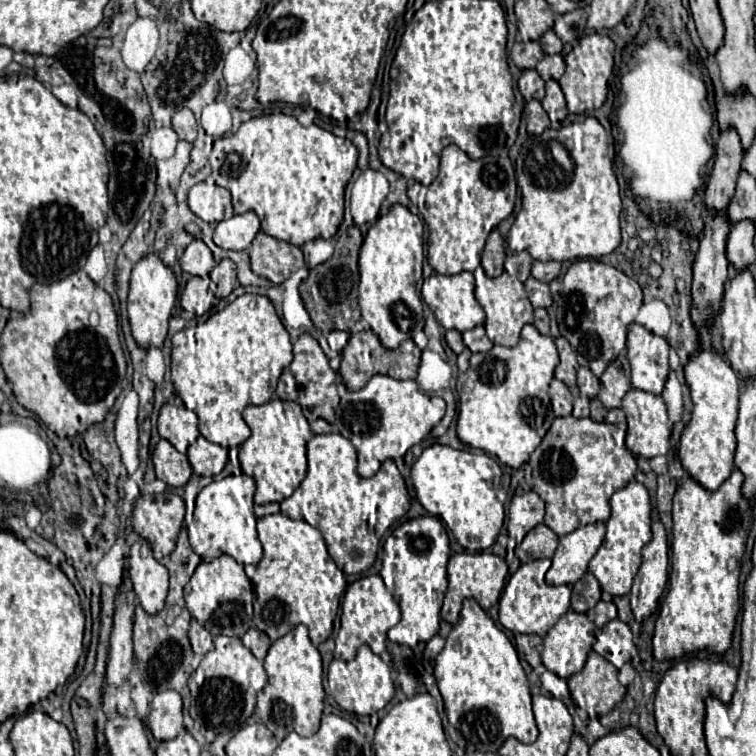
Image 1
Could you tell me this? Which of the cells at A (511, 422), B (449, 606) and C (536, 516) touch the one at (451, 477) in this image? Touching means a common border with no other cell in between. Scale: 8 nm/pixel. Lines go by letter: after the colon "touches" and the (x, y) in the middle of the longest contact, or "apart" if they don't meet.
A: touches (491, 456)
B: touches (476, 551)
C: touches (506, 511)

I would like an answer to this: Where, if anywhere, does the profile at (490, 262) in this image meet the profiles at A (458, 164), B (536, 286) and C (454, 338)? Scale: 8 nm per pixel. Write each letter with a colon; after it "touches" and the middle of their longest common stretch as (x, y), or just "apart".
A: touches (484, 246)
B: apart
C: apart

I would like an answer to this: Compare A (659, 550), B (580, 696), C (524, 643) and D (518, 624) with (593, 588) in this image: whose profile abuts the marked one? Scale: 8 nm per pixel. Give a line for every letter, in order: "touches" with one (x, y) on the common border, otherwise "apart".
A: apart
B: apart
C: apart
D: touches (570, 596)

